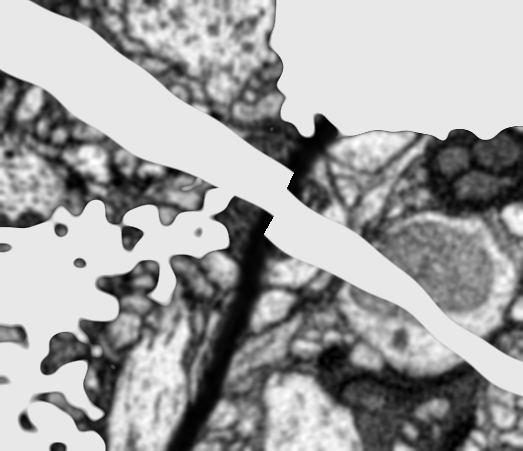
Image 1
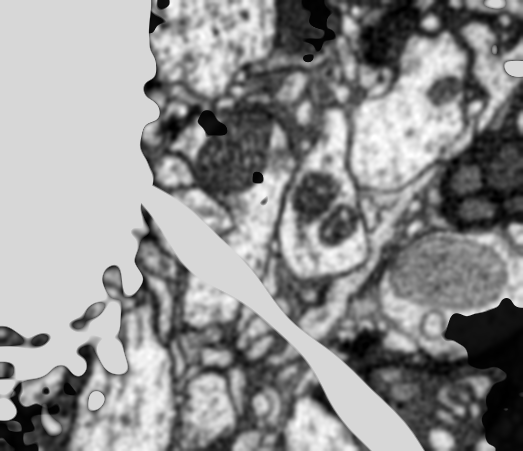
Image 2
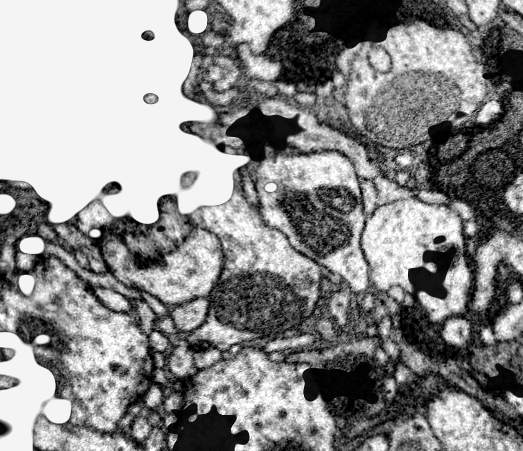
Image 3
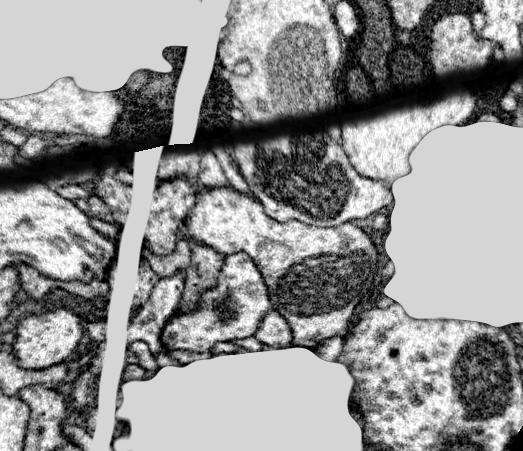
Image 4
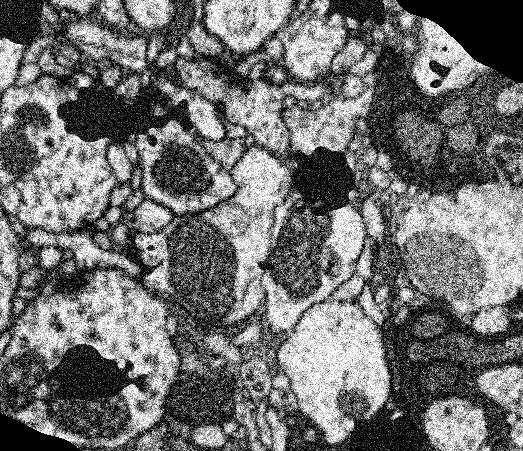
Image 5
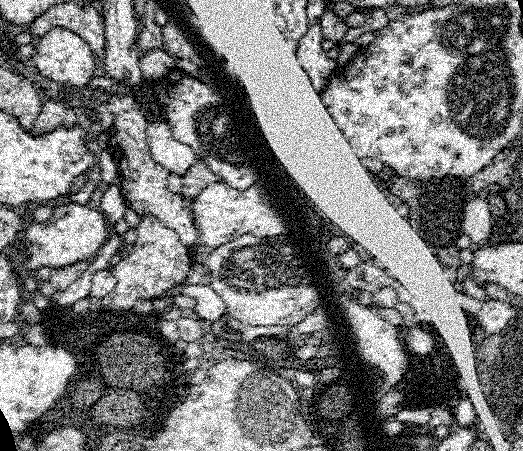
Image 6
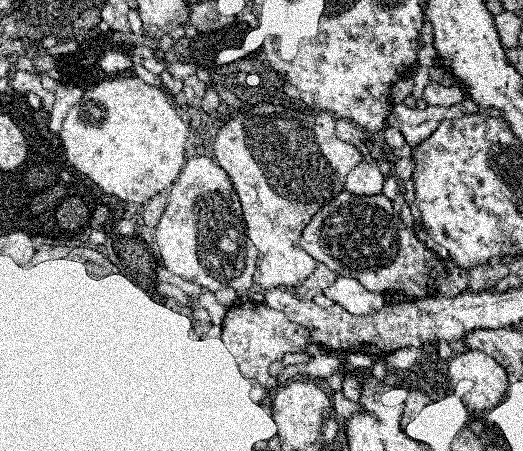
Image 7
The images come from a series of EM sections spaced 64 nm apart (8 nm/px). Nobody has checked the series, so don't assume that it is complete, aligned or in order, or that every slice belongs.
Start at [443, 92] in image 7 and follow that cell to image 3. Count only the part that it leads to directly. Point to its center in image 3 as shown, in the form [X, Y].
[153, 398]

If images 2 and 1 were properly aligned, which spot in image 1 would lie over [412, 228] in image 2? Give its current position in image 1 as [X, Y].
[400, 208]

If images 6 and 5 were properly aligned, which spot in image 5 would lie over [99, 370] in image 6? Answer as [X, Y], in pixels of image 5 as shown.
[431, 112]

